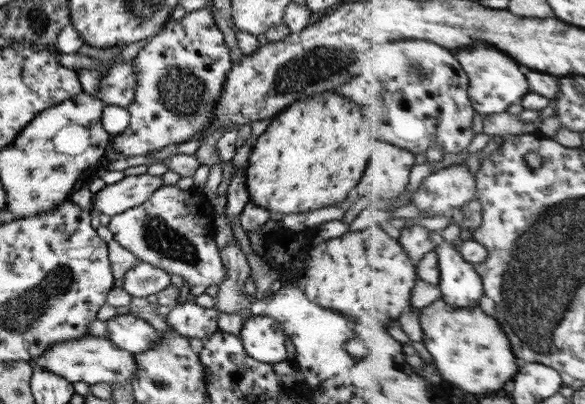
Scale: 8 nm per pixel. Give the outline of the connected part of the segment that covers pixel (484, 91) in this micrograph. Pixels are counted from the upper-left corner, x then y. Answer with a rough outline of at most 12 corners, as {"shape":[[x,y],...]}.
{"shape":[[487,43],[456,52],[483,116],[531,93],[529,71]]}

